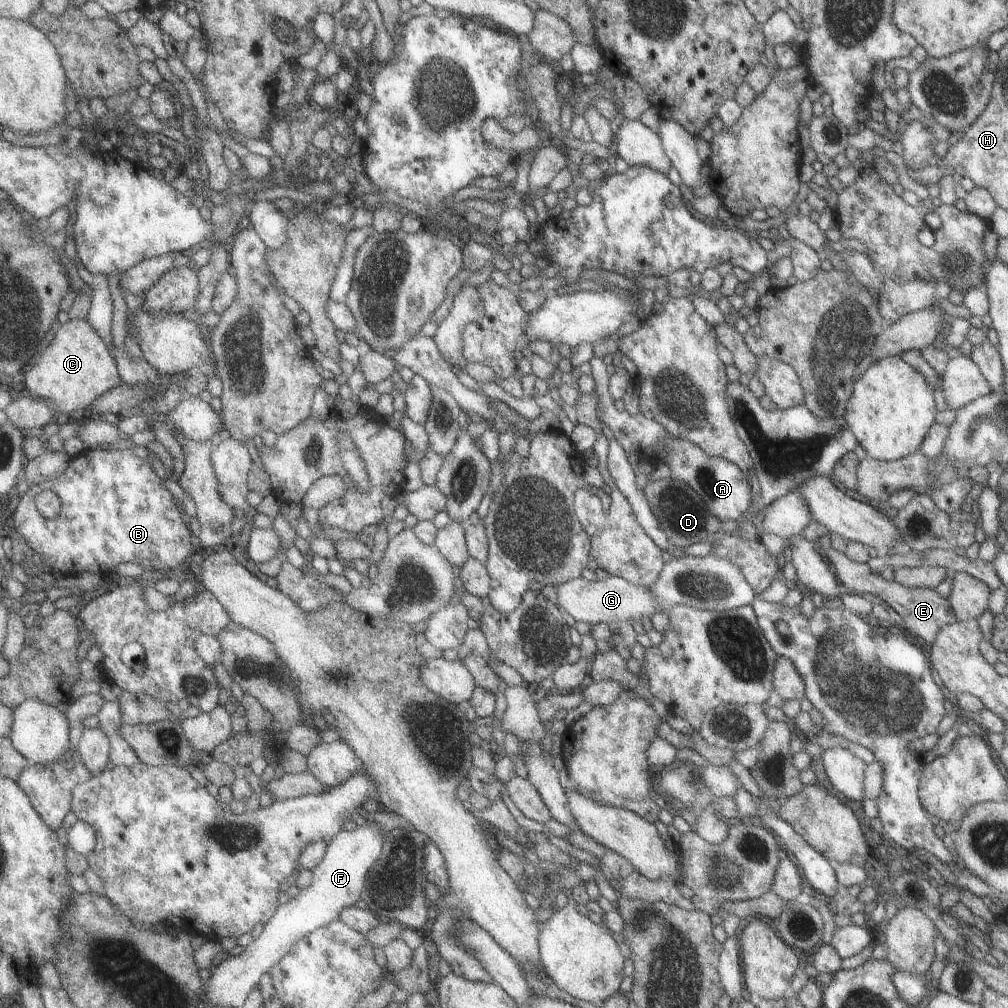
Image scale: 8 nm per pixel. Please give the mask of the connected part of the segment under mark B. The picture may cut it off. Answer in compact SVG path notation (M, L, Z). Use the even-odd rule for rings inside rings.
M82 450L73 457L69 468L55 480L33 484L21 496L16 508L14 525L25 539L27 545L38 554L37 563L44 572L59 573L62 577L77 576L81 572L110 577L116 573L121 563L137 563L143 570L163 570L177 575L177 567L183 564L195 551L191 530L181 512L180 504L171 494L152 468L144 459L135 456L132 450ZM52 489L61 498L62 510L53 520L41 516L35 506L37 494Z

